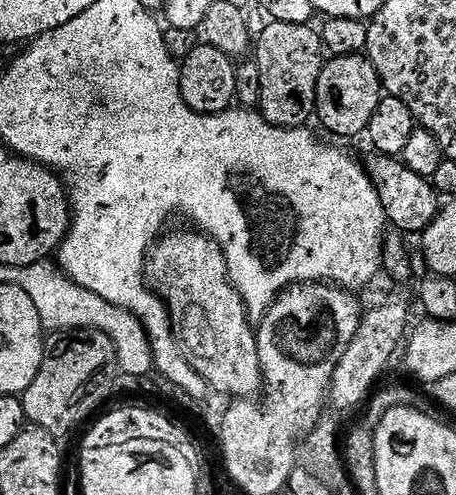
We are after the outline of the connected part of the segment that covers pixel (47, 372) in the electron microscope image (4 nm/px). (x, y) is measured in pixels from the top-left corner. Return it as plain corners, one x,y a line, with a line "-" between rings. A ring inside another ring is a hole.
95,333
92,338
86,340
72,340
58,349
55,353
47,353
42,362
42,371
36,376
24,394
21,395
23,412
27,421
39,428
44,424
52,430
52,436
64,440
82,422
81,415
72,418
72,412
80,412
80,408
72,408
72,394
79,386
86,386
90,381
90,370
94,370
100,364
105,369
111,369
117,365
117,351
114,341
105,333

